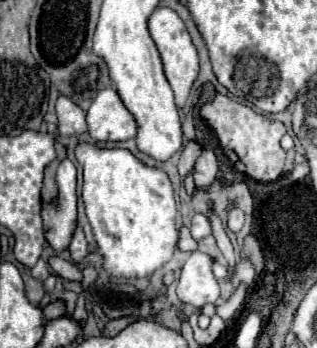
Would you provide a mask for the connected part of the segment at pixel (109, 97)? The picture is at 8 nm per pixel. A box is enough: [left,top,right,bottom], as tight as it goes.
[87,87,137,141]

